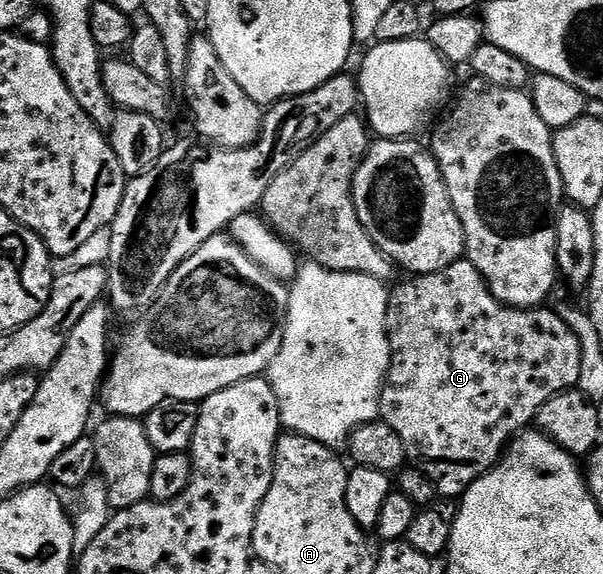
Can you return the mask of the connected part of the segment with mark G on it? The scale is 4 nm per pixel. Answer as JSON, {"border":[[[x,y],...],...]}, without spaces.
{"border":[[[466,260],[449,264],[449,268],[441,268],[441,272],[417,274],[406,280],[408,282],[401,283],[396,290],[392,289],[387,295],[387,339],[391,345],[391,363],[379,397],[379,418],[385,424],[389,424],[389,428],[393,428],[397,436],[401,436],[401,444],[405,444],[407,462],[423,473],[444,499],[455,500],[481,475],[487,474],[493,467],[499,465],[499,459],[503,457],[503,452],[512,439],[524,433],[530,427],[527,425],[530,422],[532,425],[538,419],[541,408],[550,398],[578,387],[578,376],[581,373],[581,344],[577,336],[569,330],[569,324],[565,324],[565,320],[561,320],[561,316],[554,309],[519,310],[515,306],[506,306],[503,302],[497,301],[481,272],[477,272],[477,268],[473,268],[473,264]]]}

